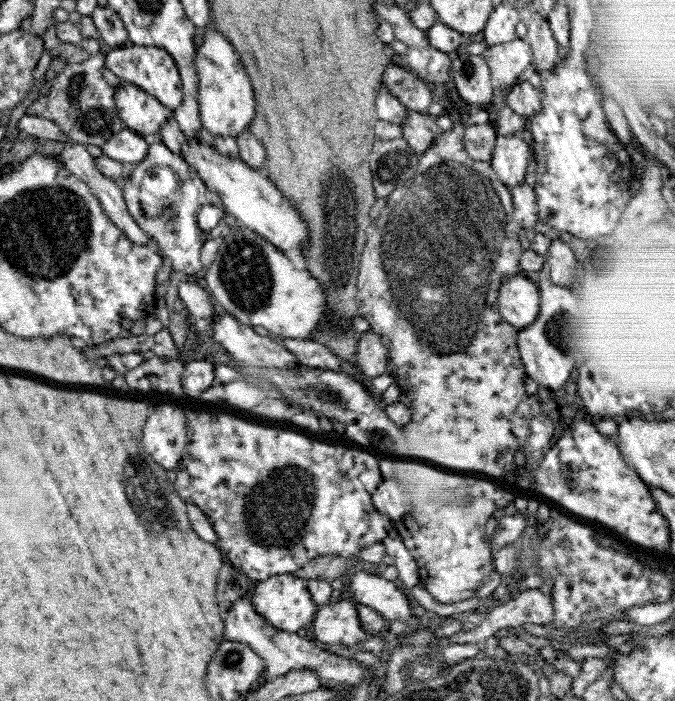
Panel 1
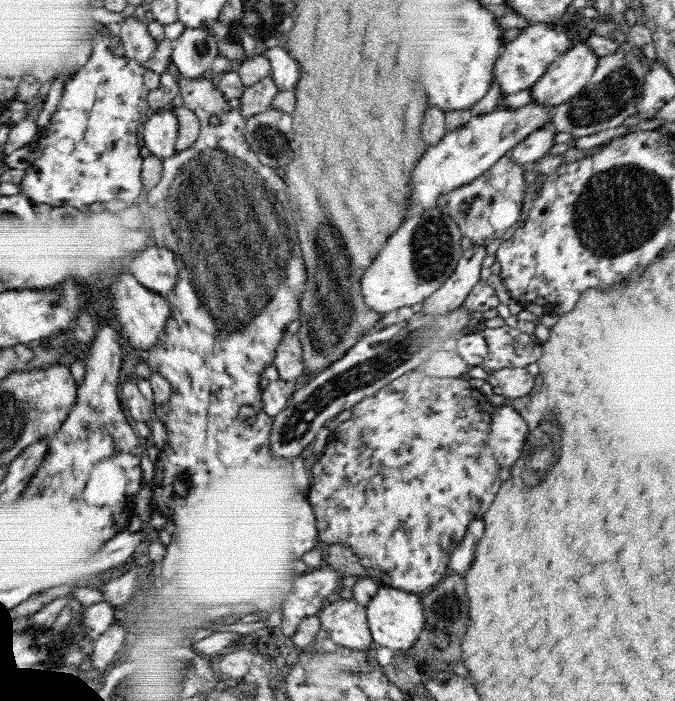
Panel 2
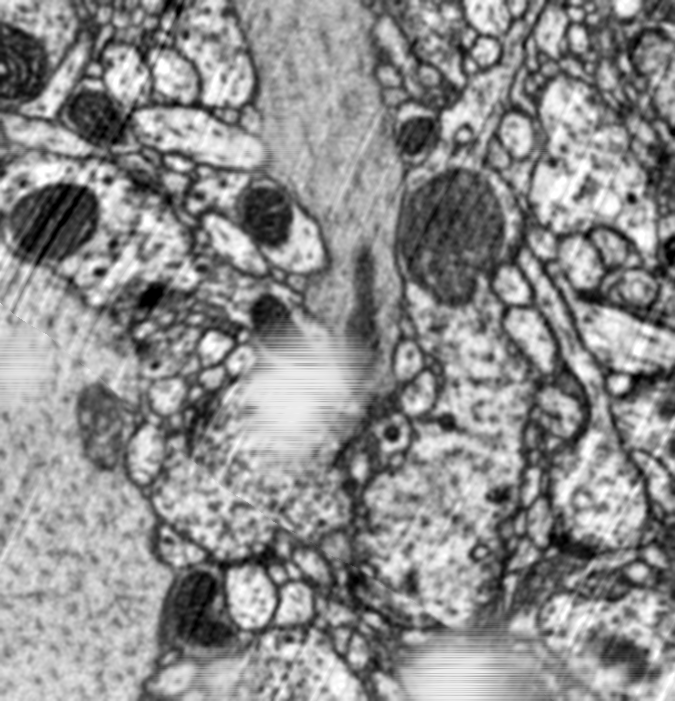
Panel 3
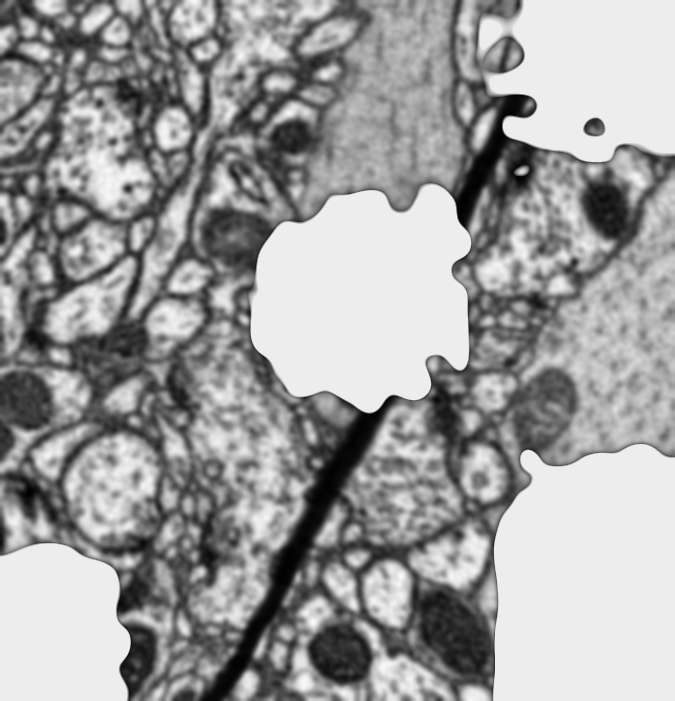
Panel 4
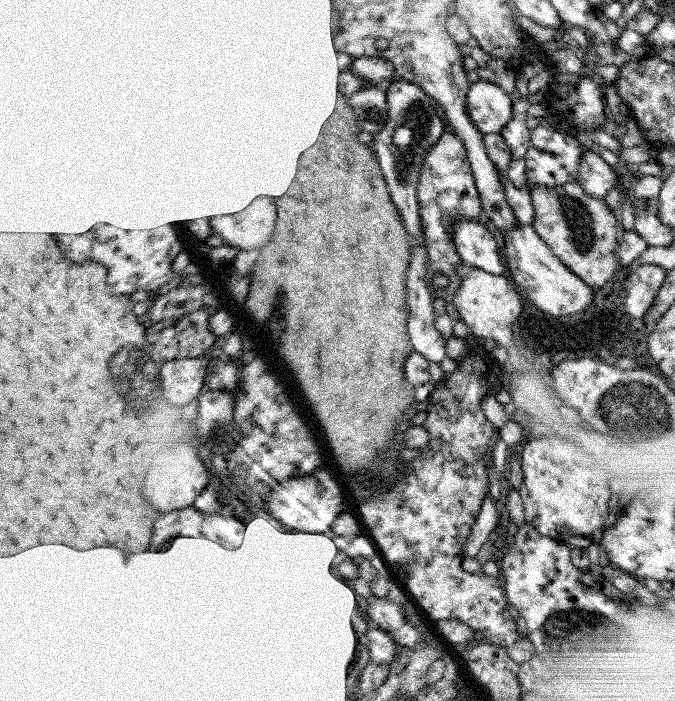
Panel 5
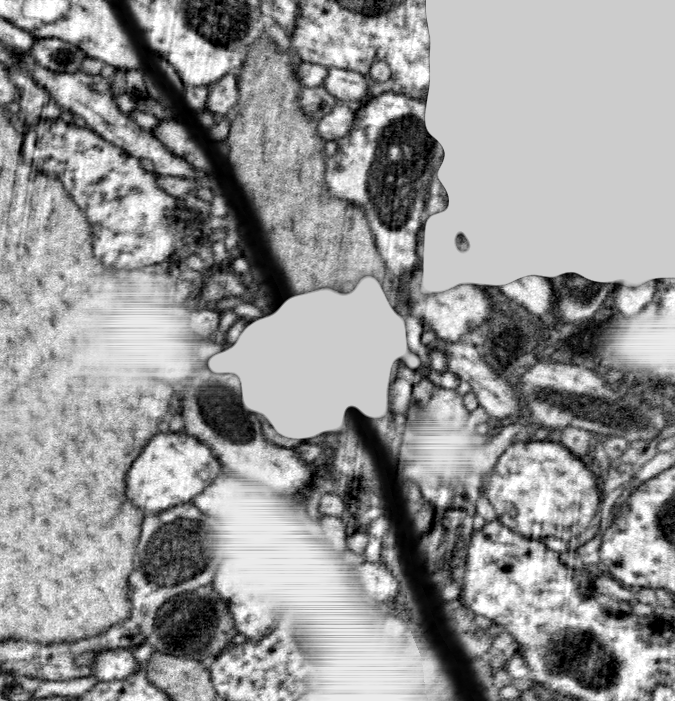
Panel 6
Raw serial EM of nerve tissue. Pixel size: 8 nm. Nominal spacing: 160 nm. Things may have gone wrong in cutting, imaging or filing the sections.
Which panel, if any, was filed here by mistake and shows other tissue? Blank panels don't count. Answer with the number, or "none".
none

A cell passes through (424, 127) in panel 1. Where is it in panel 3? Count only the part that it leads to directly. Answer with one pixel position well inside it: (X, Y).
(389, 38)

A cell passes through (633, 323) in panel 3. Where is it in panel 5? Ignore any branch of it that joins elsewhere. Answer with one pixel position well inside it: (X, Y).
(540, 275)

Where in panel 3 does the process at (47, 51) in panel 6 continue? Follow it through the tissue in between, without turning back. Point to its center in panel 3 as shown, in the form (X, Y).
(88, 111)

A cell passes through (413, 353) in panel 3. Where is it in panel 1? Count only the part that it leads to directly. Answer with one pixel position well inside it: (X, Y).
(371, 353)

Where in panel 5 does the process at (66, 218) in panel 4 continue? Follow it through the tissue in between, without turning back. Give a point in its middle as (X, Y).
(595, 177)

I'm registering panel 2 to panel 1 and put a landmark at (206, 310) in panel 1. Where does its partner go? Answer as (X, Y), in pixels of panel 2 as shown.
(461, 293)

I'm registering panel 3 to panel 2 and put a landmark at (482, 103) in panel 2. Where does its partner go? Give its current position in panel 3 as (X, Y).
(210, 115)

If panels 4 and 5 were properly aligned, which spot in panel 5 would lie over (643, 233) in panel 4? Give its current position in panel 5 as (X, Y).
(31, 253)

